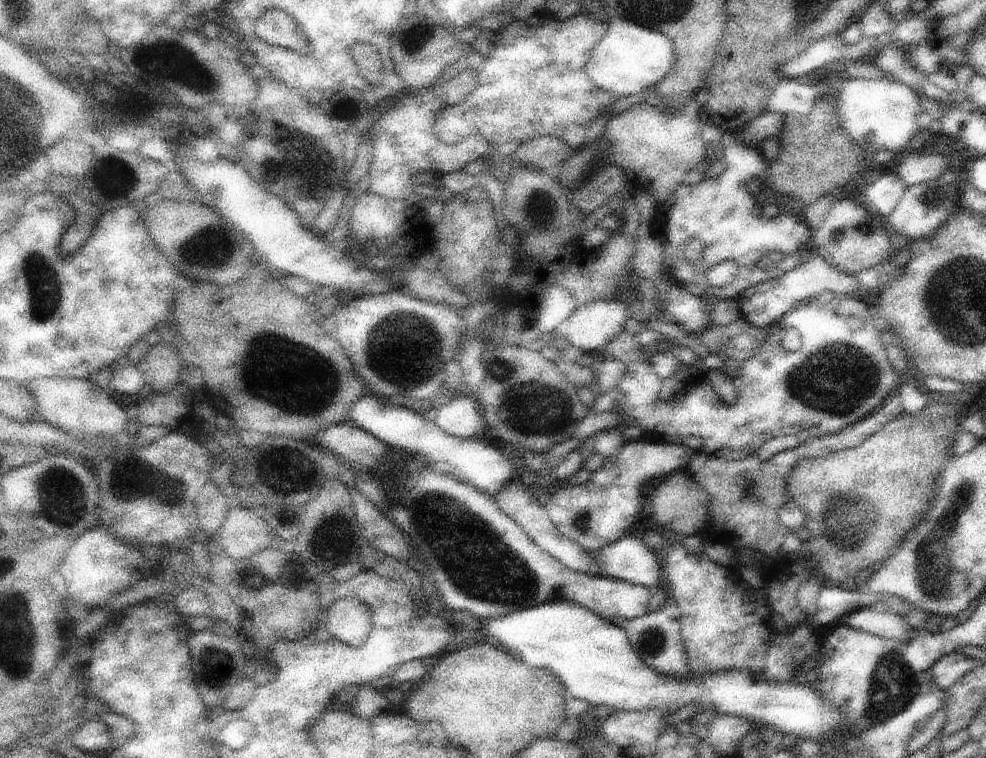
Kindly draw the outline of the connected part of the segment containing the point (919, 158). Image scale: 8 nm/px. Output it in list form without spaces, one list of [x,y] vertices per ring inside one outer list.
[[[909,149],[901,154],[897,173],[909,187],[940,179],[950,168],[950,158],[944,154],[918,154]]]

